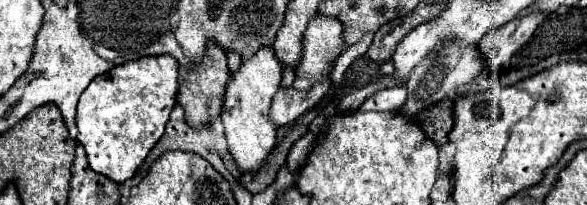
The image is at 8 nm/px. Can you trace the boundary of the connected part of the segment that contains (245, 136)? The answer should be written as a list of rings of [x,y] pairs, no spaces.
[[[261,46],[251,58],[245,58],[241,62],[237,72],[231,74],[231,82],[227,82],[221,120],[225,126],[229,152],[243,172],[257,170],[275,144],[277,126],[269,120],[269,106],[281,86],[281,72],[283,66],[279,66],[275,50],[269,46]]]

